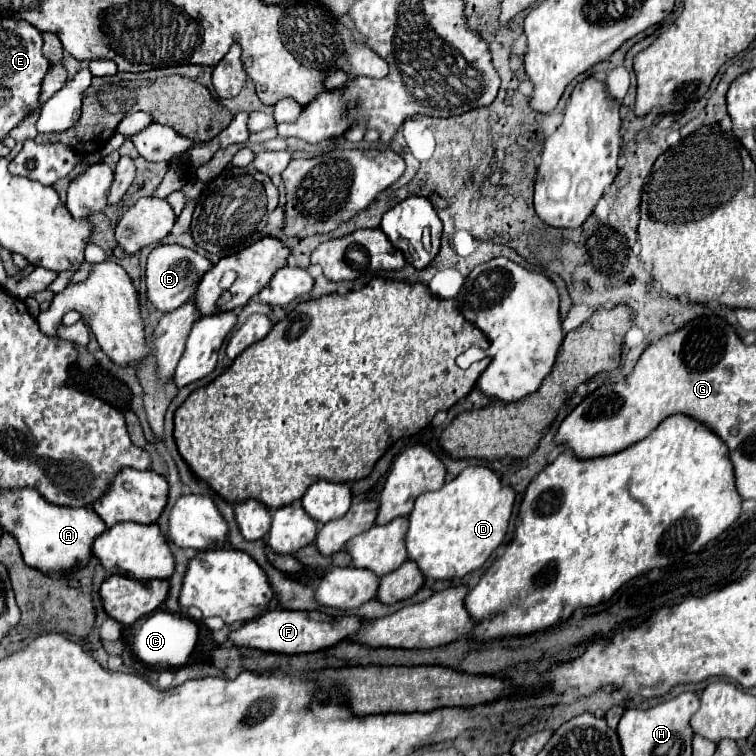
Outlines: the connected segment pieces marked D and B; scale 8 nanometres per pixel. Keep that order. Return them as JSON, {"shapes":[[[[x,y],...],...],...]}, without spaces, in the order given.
{"shapes":[[[[470,465],[442,489],[422,493],[416,499],[416,505],[410,513],[410,529],[406,535],[408,559],[416,561],[426,577],[434,579],[464,577],[466,573],[482,567],[484,561],[492,555],[492,551],[504,541],[512,509],[514,509],[514,489],[502,483],[502,479],[492,469],[484,465]]],[[[156,245],[148,255],[148,265],[146,265],[146,285],[148,285],[150,303],[154,303],[164,313],[178,309],[188,299],[194,297],[198,283],[202,281],[204,273],[210,267],[212,263],[208,261],[208,257],[200,255],[194,249],[182,245]]]]}

